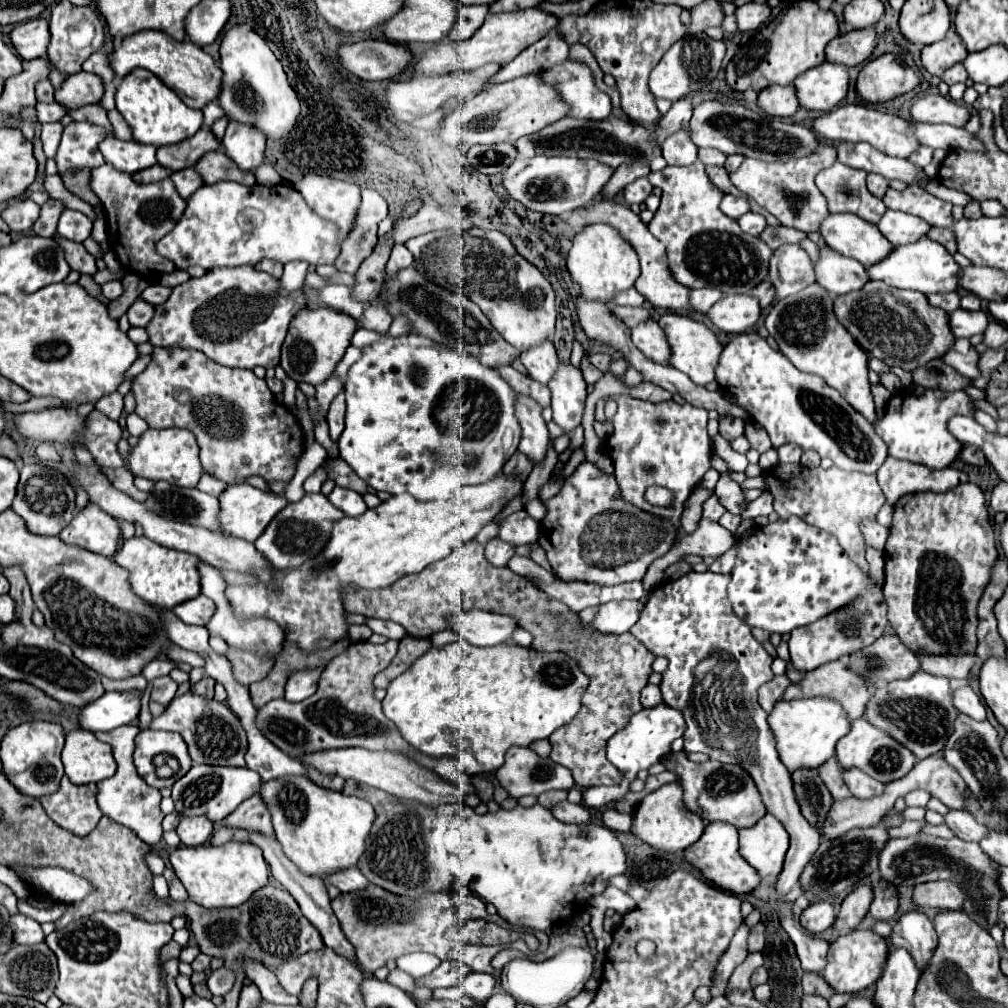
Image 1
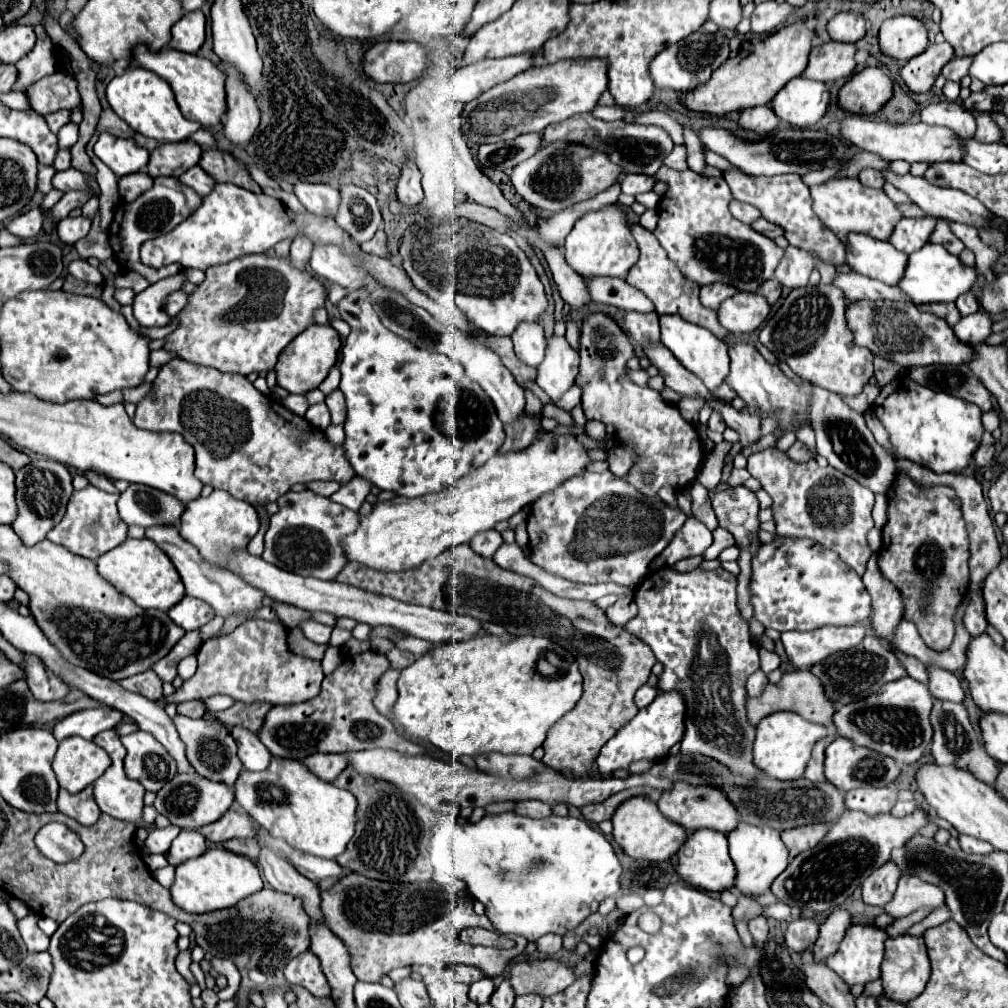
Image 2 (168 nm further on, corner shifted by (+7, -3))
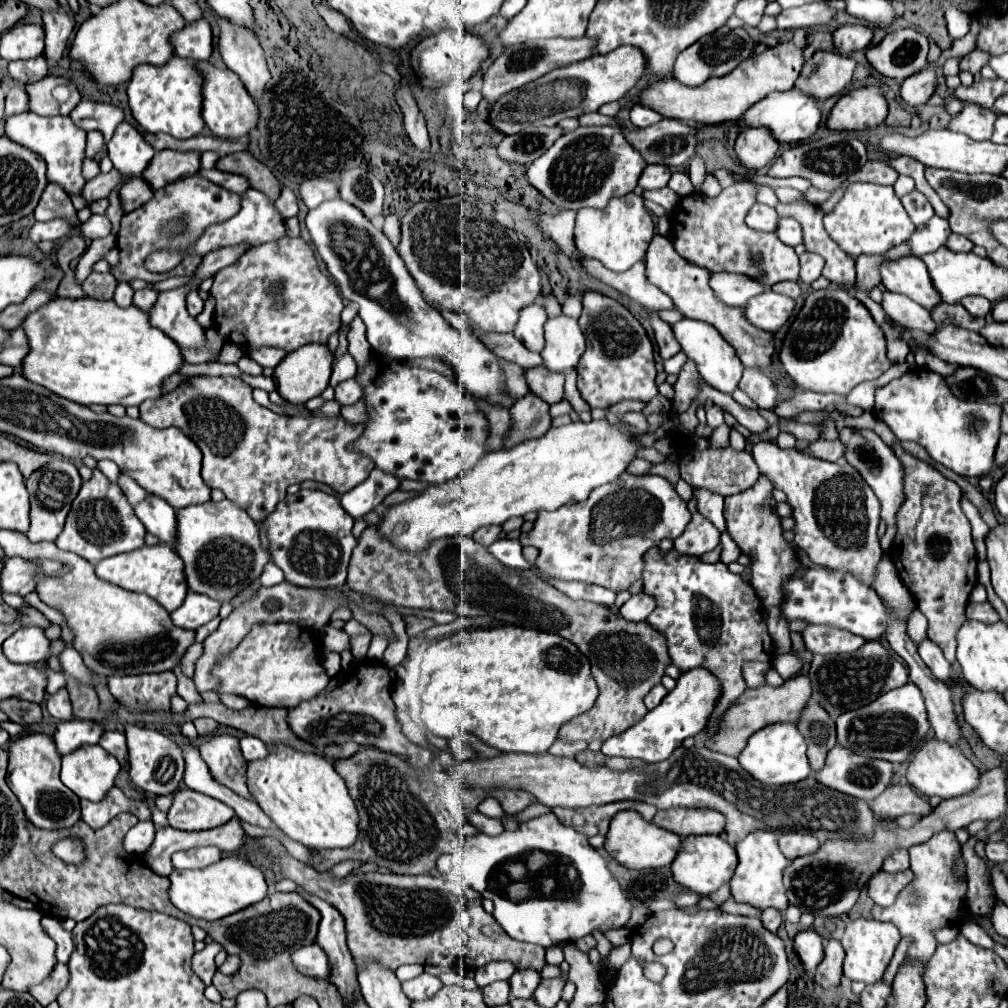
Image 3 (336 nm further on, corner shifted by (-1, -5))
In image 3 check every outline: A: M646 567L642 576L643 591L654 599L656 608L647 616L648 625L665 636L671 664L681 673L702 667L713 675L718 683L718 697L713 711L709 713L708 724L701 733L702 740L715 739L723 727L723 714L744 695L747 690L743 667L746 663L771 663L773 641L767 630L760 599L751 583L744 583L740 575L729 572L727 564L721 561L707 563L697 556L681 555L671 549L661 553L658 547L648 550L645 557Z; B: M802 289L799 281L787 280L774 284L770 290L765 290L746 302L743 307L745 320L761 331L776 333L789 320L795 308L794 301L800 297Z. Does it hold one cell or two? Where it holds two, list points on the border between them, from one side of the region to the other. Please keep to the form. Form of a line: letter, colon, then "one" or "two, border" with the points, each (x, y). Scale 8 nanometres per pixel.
A: one
B: two, border (771, 289), (783, 293), (794, 299)

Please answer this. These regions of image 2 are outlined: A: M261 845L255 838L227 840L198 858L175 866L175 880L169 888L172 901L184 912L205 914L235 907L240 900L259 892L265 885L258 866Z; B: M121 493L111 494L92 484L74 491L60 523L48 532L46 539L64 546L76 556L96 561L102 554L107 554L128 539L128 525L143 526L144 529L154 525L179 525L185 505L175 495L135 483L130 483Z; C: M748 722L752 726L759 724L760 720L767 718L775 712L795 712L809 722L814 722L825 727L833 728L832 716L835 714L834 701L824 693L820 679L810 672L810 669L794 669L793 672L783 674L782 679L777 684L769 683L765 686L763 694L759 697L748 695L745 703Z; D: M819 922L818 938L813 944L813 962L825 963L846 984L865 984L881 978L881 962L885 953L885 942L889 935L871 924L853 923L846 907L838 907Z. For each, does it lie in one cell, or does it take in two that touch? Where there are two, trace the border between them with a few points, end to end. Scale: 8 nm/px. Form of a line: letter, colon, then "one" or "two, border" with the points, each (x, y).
A: two, border (220, 846), (249, 857), (257, 863)
B: two, border (119, 494), (116, 500), (116, 509), (119, 517), (127, 525)
C: one
D: two, border (852, 922), (845, 929), (837, 949), (825, 963)

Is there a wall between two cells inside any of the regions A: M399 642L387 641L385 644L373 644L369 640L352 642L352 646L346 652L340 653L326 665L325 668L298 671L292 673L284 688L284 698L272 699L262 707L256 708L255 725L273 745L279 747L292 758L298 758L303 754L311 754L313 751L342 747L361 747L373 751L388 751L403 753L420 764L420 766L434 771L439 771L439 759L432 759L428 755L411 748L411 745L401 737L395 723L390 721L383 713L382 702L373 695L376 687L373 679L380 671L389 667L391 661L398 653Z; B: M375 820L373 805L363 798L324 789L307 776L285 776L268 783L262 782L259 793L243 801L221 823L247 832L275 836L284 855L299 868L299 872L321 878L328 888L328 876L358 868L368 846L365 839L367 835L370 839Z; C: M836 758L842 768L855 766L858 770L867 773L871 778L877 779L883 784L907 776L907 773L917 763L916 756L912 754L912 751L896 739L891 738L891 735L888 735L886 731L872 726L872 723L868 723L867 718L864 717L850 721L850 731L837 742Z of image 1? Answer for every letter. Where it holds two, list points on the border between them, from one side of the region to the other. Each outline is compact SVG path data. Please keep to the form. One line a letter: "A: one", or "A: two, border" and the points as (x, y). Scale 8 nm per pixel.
A: two, border (322, 668), (317, 681), (317, 688), (313, 694), (295, 702), (284, 698)
B: two, border (259, 792), (270, 812), (274, 835)
C: one

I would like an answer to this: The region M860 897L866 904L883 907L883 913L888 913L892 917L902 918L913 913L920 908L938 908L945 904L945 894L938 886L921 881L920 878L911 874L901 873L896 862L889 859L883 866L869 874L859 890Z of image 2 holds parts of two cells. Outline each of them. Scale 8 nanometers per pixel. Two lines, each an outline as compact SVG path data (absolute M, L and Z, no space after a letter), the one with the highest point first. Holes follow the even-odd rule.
M889 859L883 866L869 874L860 887L859 894L866 904L883 907L891 902L898 880L901 878L901 869L896 862Z
M901 873L901 878L891 902L883 906L883 913L902 918L920 908L938 908L945 904L945 894L938 886L921 881L911 874Z

